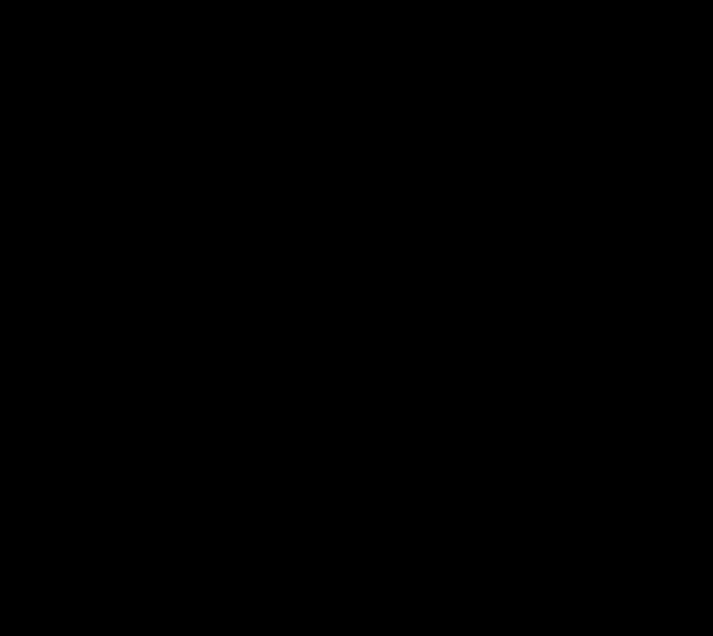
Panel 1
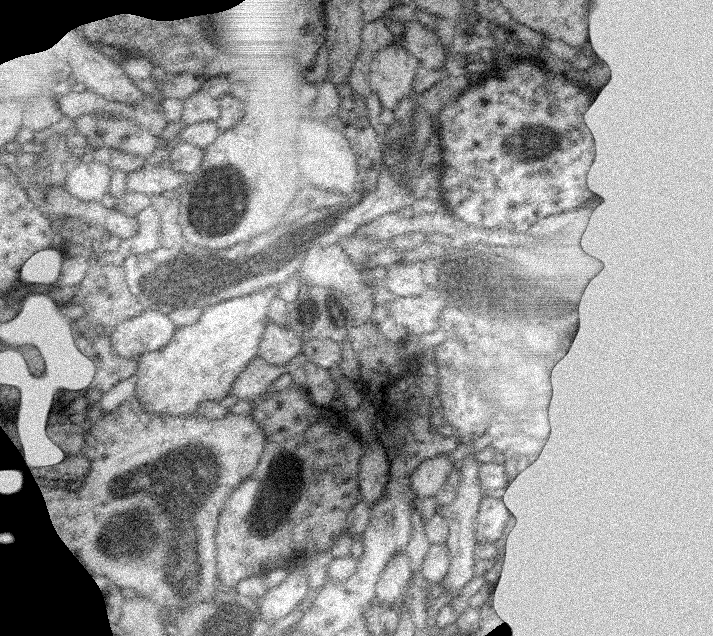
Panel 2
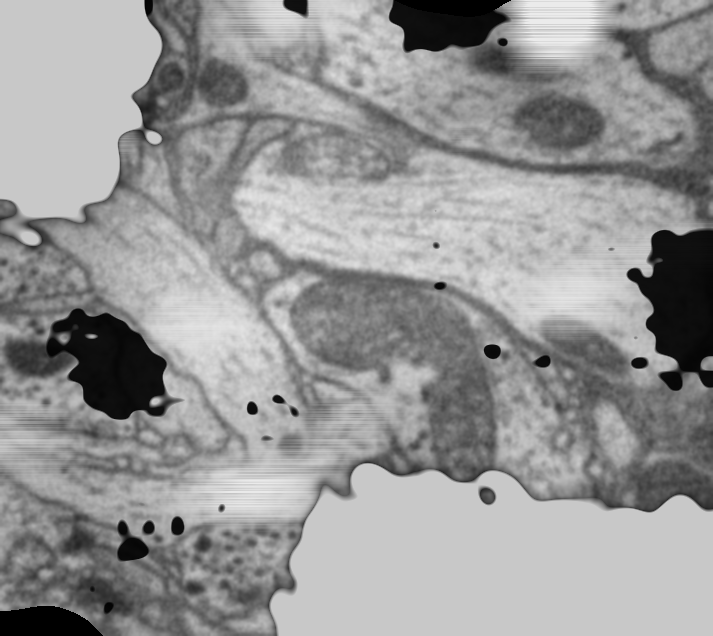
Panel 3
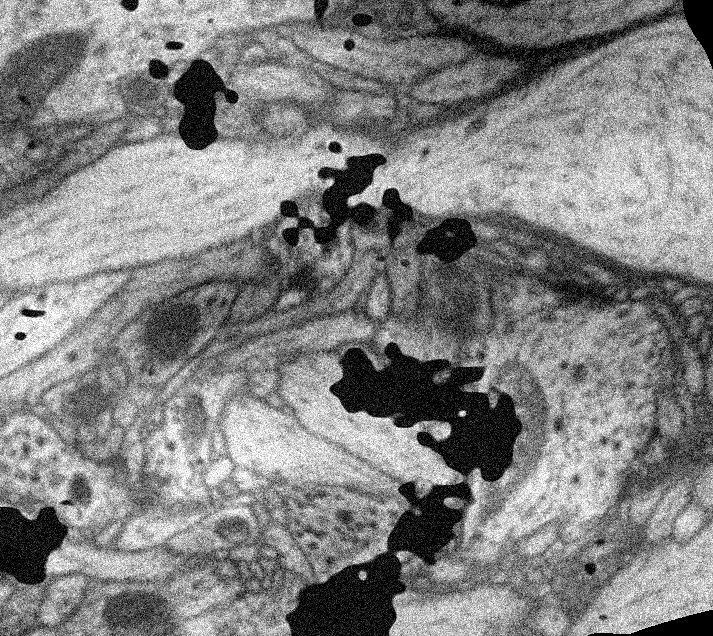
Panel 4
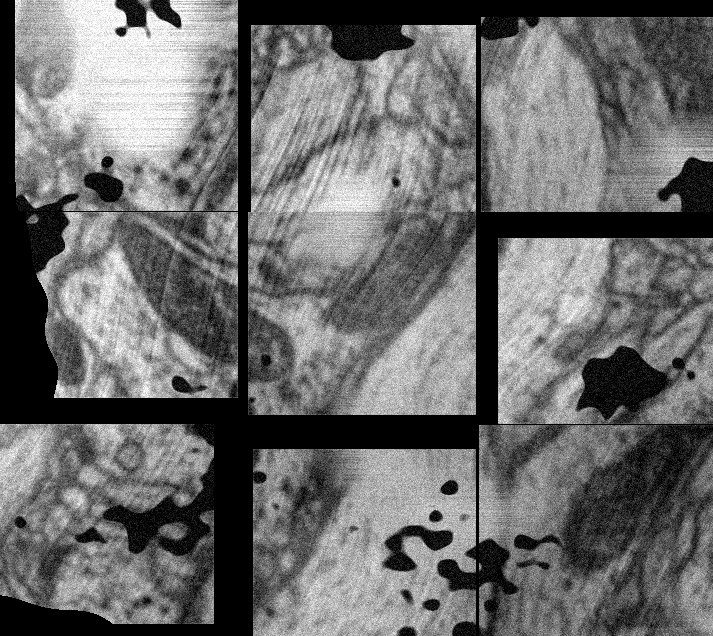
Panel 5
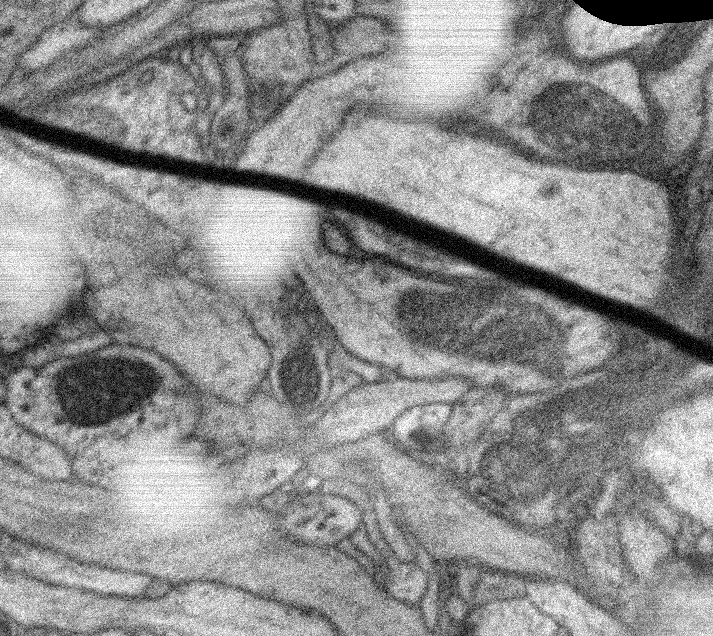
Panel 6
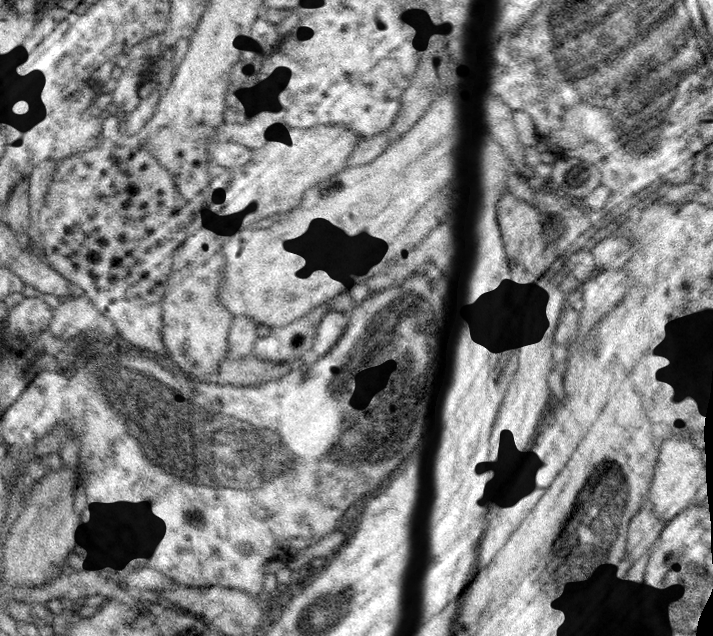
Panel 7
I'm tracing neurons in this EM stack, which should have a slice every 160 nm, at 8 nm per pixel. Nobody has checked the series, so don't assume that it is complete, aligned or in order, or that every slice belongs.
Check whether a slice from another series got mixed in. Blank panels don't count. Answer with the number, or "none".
2

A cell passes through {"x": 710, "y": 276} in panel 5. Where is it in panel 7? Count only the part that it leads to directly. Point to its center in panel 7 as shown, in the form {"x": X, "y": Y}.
{"x": 614, "y": 252}

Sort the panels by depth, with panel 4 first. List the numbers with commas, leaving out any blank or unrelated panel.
4, 5, 7, 3, 6

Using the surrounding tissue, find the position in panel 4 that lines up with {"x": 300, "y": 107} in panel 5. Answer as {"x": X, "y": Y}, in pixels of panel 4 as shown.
{"x": 244, "y": 427}

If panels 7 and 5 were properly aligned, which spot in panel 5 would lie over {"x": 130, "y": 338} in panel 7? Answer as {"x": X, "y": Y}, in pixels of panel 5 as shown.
{"x": 175, "y": 227}

